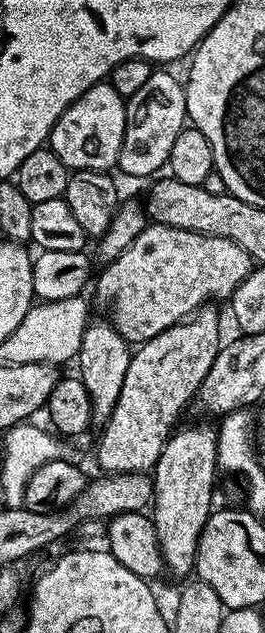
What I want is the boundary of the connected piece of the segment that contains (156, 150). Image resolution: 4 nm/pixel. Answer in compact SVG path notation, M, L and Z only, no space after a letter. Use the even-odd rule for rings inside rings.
M154 72L152 79L126 102L126 130L117 168L130 177L153 178L153 173L169 162L172 143L176 143L176 135L182 133L187 121L185 84L170 73Z

